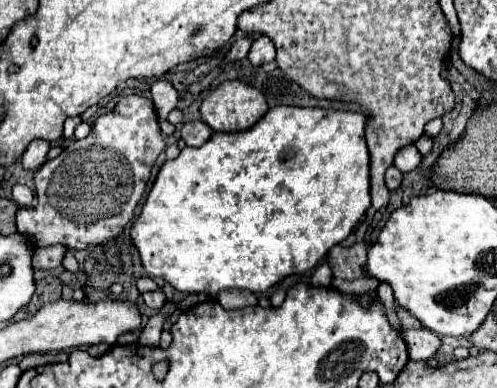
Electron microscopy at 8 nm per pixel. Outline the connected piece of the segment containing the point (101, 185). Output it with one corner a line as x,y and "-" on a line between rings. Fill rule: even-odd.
139,95
123,97
111,113
97,117
87,139
67,143
65,153
61,153
57,159
47,161
41,169
35,171
33,183
37,191
37,205
21,209
17,213
17,233
31,241
33,247
47,247
57,243
65,245
67,249
87,249
91,245
101,247
105,251
105,261
109,267
115,273
121,273
123,261
119,259
119,237
125,225
133,219
135,207
145,193
153,165
163,149
165,141
157,125
153,103
-
127,163
131,165
133,175
127,175

